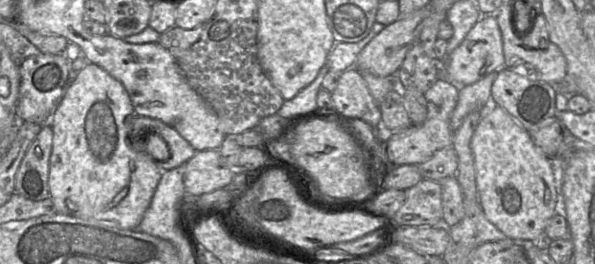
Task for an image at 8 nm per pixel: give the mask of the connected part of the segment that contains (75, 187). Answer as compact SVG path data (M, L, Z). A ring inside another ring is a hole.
M86 63L76 74L49 121L53 130L49 198L57 213L82 219L113 221L122 229L138 229L163 172L147 153L135 151L129 146L131 120L135 116L138 115L126 89L104 69Z

